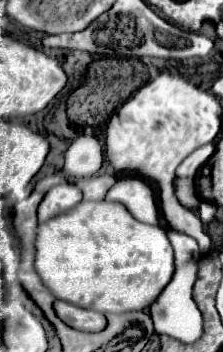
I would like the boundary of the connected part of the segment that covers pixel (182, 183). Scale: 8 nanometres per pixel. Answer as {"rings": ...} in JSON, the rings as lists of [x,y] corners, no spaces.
{"rings":[[[176,178],[174,186],[176,186],[176,196],[182,202],[182,206],[186,206],[190,210],[192,208],[198,208],[198,200],[194,196],[194,190],[190,188],[192,184],[188,184],[188,178]]]}

